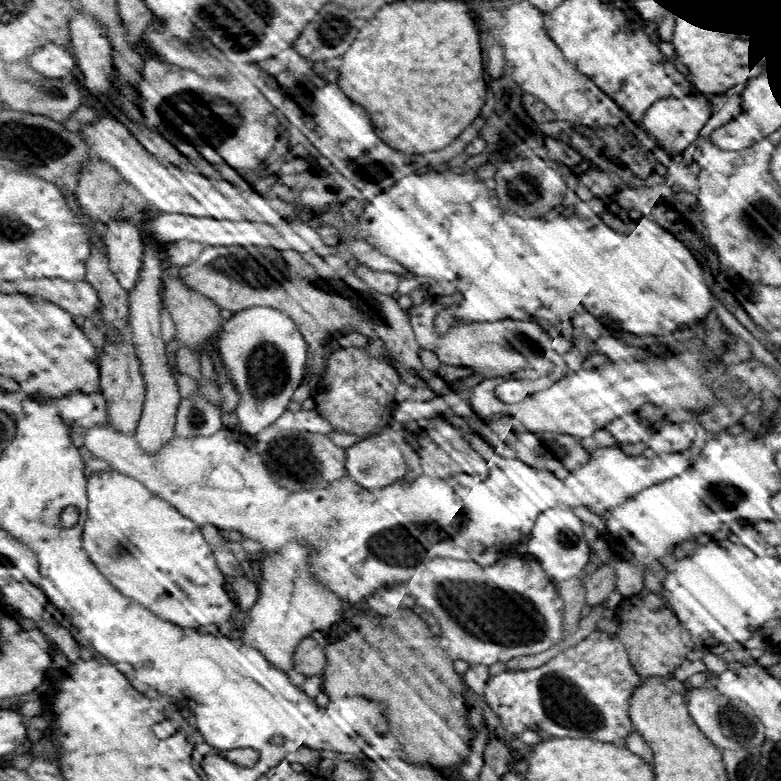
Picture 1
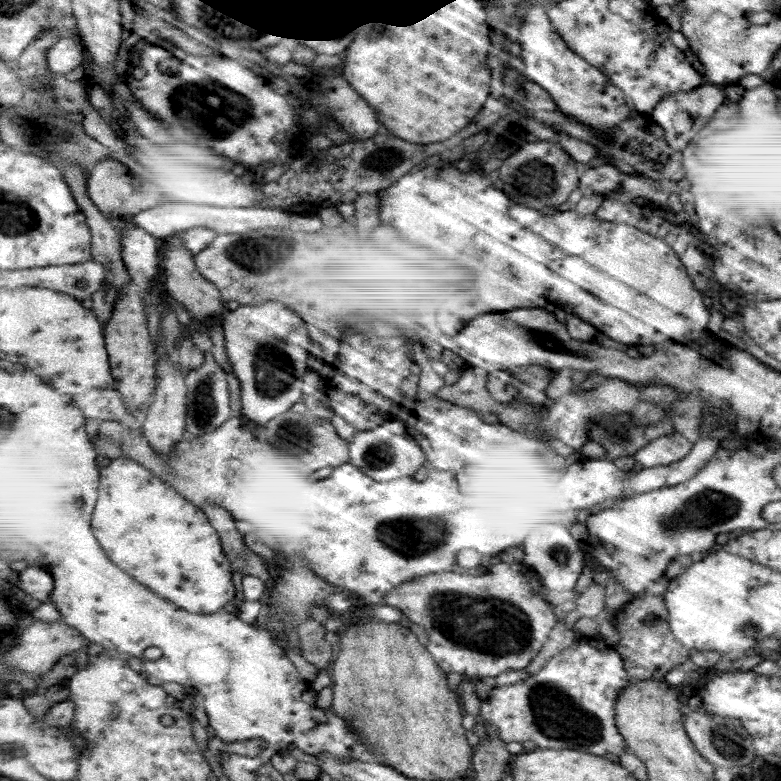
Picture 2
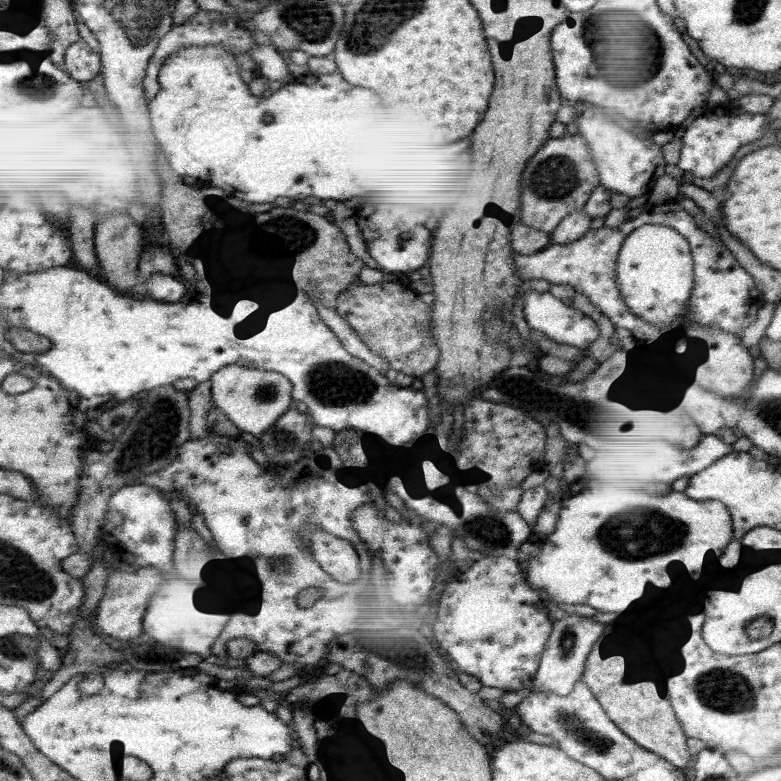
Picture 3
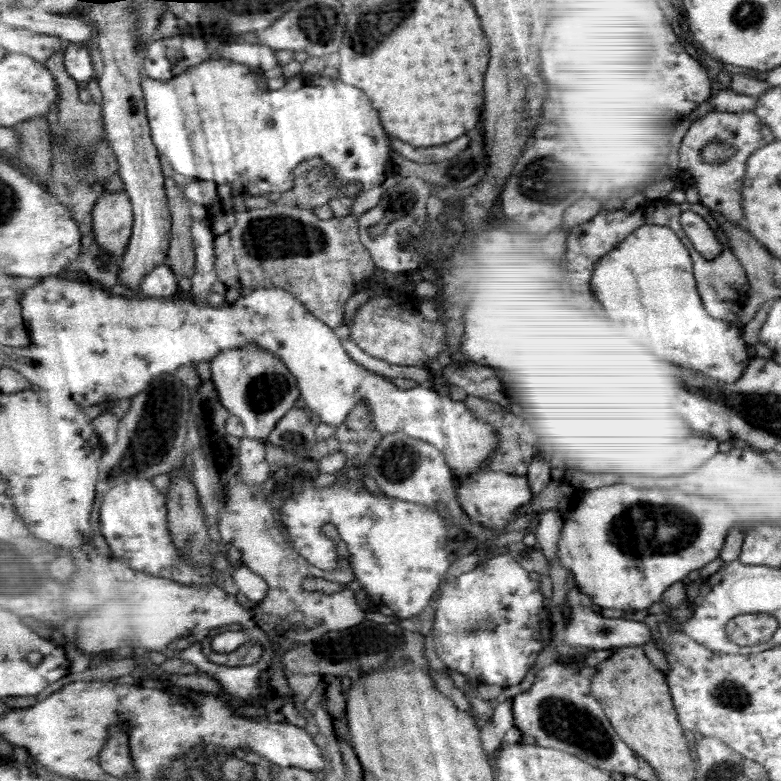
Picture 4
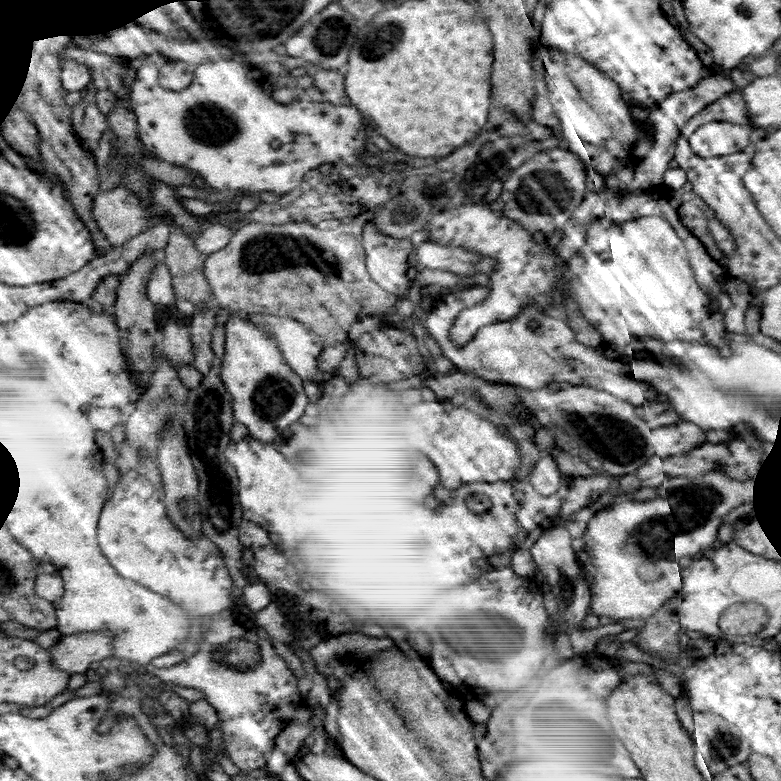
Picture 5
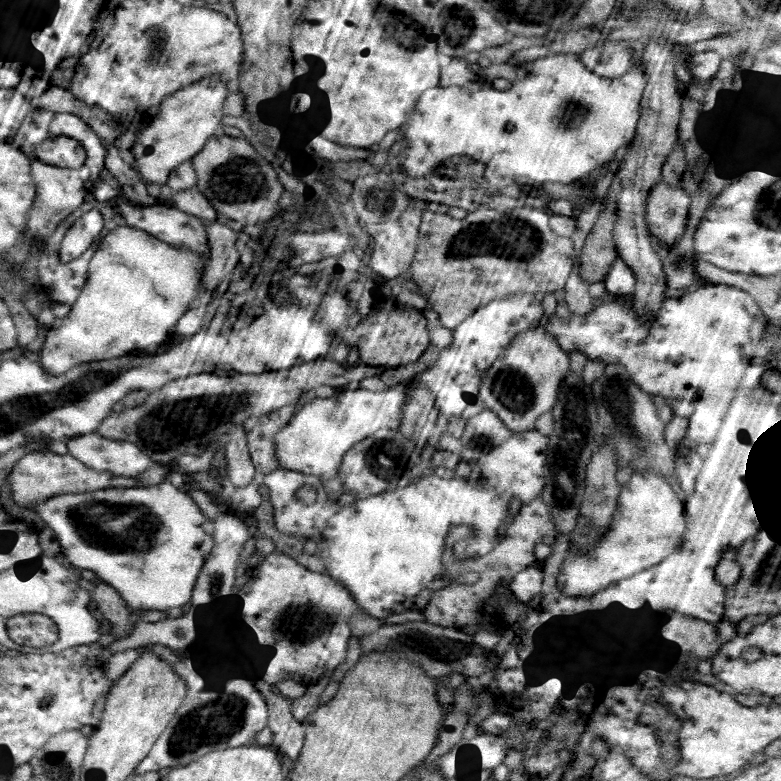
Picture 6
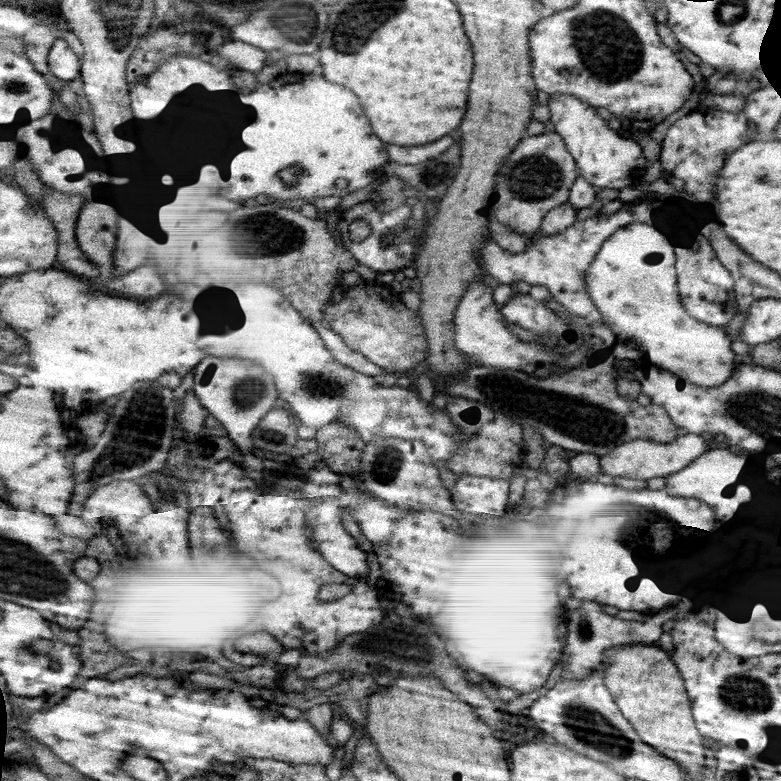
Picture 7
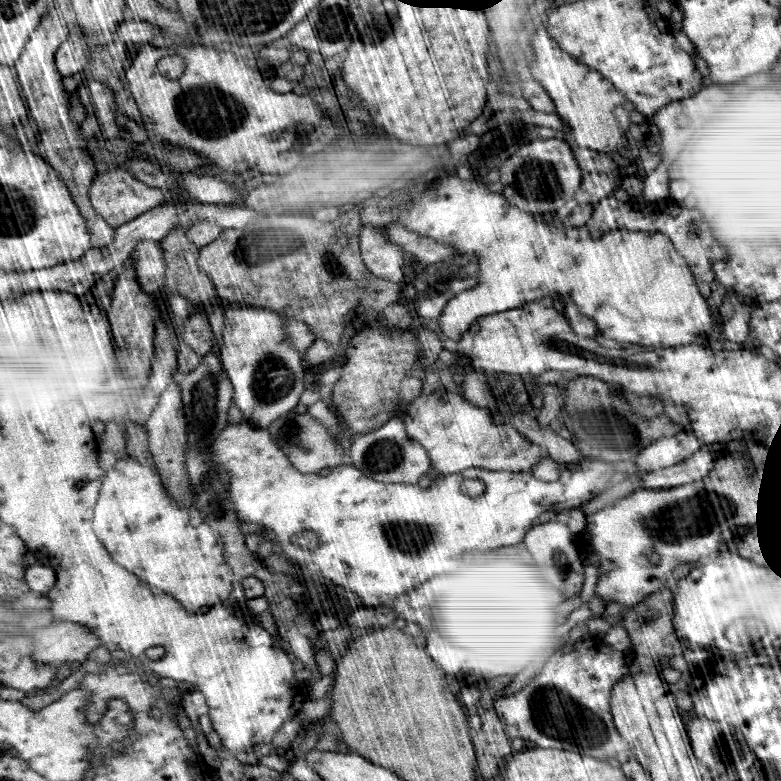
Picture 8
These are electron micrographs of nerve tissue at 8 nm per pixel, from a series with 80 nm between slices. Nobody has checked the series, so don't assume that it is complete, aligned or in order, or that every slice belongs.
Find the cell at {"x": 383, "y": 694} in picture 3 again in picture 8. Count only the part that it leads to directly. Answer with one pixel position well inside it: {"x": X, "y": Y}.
{"x": 390, "y": 702}

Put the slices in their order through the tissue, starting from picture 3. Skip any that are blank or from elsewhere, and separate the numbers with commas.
3, 7, 4, 6, 5, 8, 2, 1

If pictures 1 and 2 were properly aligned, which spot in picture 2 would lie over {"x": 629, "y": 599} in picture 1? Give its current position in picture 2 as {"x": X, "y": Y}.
{"x": 621, "y": 610}

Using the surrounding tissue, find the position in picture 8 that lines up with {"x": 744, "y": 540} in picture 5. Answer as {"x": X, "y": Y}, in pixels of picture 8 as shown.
{"x": 747, "y": 552}

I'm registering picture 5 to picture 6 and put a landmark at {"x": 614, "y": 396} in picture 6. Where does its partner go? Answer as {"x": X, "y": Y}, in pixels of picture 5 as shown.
{"x": 169, "y": 408}

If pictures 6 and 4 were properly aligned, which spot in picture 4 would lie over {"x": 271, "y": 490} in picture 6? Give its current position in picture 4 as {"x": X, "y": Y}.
{"x": 509, "y": 490}

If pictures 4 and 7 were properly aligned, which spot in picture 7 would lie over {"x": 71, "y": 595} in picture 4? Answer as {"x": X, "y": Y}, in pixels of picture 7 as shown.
{"x": 88, "y": 596}

